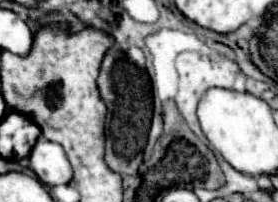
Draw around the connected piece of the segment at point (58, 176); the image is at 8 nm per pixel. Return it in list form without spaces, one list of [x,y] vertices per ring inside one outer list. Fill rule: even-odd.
[[[44,136],[36,140],[28,160],[30,160],[30,168],[46,186],[68,184],[72,178],[72,168],[64,154],[64,148],[58,142],[46,140]]]

